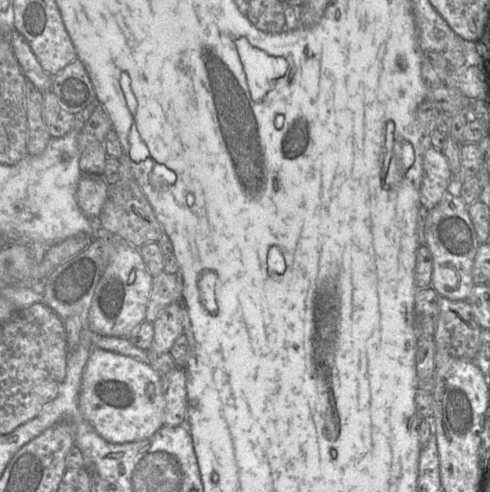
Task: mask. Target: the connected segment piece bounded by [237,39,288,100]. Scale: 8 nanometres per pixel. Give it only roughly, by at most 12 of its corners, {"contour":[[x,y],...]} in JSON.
{"contour":[[238,39],[238,58],[251,96],[261,99],[287,73],[283,57],[270,57]]}

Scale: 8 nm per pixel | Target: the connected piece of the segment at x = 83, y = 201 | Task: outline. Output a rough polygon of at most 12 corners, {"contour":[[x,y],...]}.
{"contour":[[82,174],[79,209],[97,219],[109,188],[103,175]]}

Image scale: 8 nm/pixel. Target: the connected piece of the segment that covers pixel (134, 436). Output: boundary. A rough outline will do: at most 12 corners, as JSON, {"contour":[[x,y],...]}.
{"contour":[[92,348],[78,404],[109,443],[164,426],[161,376]]}

